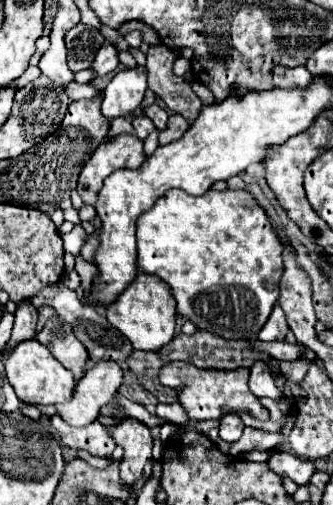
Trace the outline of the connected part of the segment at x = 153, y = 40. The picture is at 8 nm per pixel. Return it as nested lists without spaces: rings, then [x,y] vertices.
[[[132,20],[132,22],[128,22],[128,24],[122,24],[122,26],[118,28],[118,32],[120,32],[120,34],[128,34],[128,32],[132,32],[132,30],[139,30],[143,35],[144,42],[147,42],[151,45],[160,43],[158,34],[150,26],[144,24],[144,22]]]

